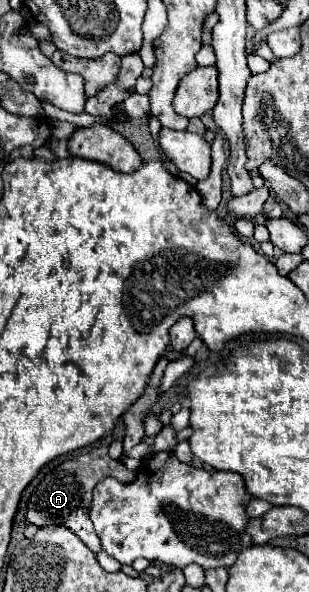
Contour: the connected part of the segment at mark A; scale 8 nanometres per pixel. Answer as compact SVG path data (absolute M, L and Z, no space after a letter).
M98 446L88 452L78 454L74 458L64 460L62 464L54 466L50 472L44 474L44 478L40 480L40 484L28 498L26 520L38 528L62 524L62 526L70 528L94 554L98 554L102 550L102 546L100 546L100 538L96 536L96 532L92 528L88 508L92 502L92 488L96 486L96 482L104 480L106 476L122 476L122 482L132 482L136 478L136 472L128 470L120 460L112 460L108 456L106 446Z

